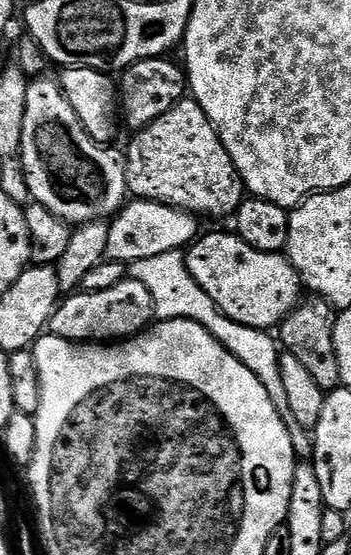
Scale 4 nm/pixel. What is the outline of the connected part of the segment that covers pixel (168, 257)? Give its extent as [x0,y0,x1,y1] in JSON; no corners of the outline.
[129,251,293,422]

